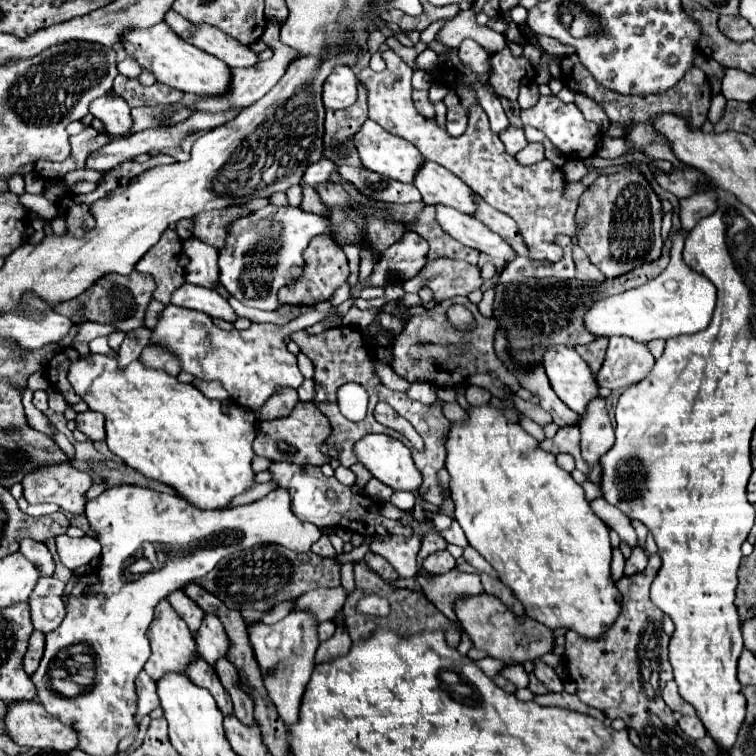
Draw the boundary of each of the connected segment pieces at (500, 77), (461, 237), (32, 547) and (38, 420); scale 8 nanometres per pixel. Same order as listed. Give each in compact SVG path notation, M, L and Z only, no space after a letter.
M504 47L500 53L494 53L490 57L490 67L492 67L492 77L490 83L500 97L506 99L516 99L518 97L518 87L526 79L526 69L528 69L528 59L524 55L514 57L510 53L510 47Z
M436 205L436 219L440 227L462 245L478 249L502 263L514 261L516 253L512 251L512 247L500 235L482 225L478 219L444 205Z
M22 539L20 541L20 553L32 561L36 567L40 567L42 577L50 577L54 573L54 561L44 543L36 543L32 539Z
M24 389L22 395L24 395L24 397L22 397L22 403L24 403L24 411L26 411L28 425L32 425L36 431L40 431L40 433L44 433L44 435L48 435L48 437L54 437L54 427L50 425L48 417L46 417L42 411L38 411L38 409L34 407L34 403L32 403L32 391L30 391L30 389Z

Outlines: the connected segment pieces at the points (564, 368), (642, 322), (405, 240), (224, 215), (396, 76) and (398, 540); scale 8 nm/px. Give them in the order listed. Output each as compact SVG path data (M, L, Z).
M550 347L544 369L556 395L578 415L584 415L588 403L600 397L594 373L572 347Z
M672 229L672 251L668 269L652 279L650 283L630 289L622 295L612 295L596 301L584 313L584 327L588 333L610 339L610 335L630 337L640 343L650 343L652 339L670 339L684 333L696 333L708 327L716 303L714 285L682 263L680 243L684 243L684 233Z
M404 233L404 237L398 243L394 243L394 247L388 247L382 253L370 277L354 285L352 297L358 299L364 287L386 287L396 285L396 279L400 279L400 283L412 279L424 267L426 253L428 243L420 235Z
M228 207L222 211L202 211L200 215L192 217L192 237L202 239L204 243L220 251L224 249L224 239L228 237L228 223L244 215L252 215L252 211L242 207Z
M386 51L386 69L382 73L372 71L370 67L362 71L360 81L368 87L368 105L370 119L382 125L392 135L404 137L412 141L420 149L420 153L434 161L454 175L458 175L476 195L480 195L494 209L510 215L524 235L524 241L530 251L530 259L556 263L564 257L560 245L556 245L558 235L566 235L570 239L578 237L580 223L576 221L576 211L580 207L578 199L566 199L564 187L566 179L560 167L550 163L534 163L530 167L522 167L516 163L512 155L506 153L504 143L496 133L492 133L488 117L480 105L468 107L468 129L462 137L452 137L446 129L436 123L428 123L424 115L420 115L412 103L412 69L392 51Z
M384 535L384 539L374 539L370 549L382 557L388 559L390 565L400 573L402 579L416 577L418 565L416 555L421 548L422 537L410 535L410 537L398 537L398 535Z

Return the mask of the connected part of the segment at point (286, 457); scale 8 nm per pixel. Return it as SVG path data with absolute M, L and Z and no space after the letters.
M298 403L294 411L288 417L276 419L276 421L260 421L256 425L256 439L254 439L254 451L260 457L266 457L270 461L286 461L296 465L318 465L330 463L330 457L324 455L322 447L328 441L328 435L332 433L332 427L328 419L318 411L314 403Z

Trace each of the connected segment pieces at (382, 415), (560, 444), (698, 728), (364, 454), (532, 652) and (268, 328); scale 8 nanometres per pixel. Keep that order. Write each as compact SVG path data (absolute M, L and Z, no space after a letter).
M378 405L374 409L374 417L376 417L378 423L382 423L382 425L386 425L386 427L398 431L398 433L402 433L416 449L422 449L422 437L410 427L410 423L406 419L402 419L400 415L396 415L396 411L392 407Z
M576 427L558 429L554 439L542 441L542 449L550 451L550 453L570 453L576 461L576 469L580 469L582 473L588 473L588 465L584 463L584 459L580 455L580 439L576 439Z
M680 717L678 725L692 739L702 739L706 735L706 729L698 717Z
M366 435L356 443L358 461L394 491L418 491L422 475L416 469L410 449L388 435Z
M480 593L474 597L460 597L454 601L454 611L456 617L460 619L462 627L470 635L472 643L476 649L486 651L494 659L502 661L514 661L514 663L524 663L538 659L554 649L554 633L552 629L544 627L542 623L536 623L528 615L516 617L498 597Z
M168 305L162 313L158 327L152 329L152 343L158 343L178 355L182 361L182 371L192 373L196 379L220 381L236 405L258 411L272 397L272 393L278 393L284 387L298 389L304 381L296 363L296 355L286 349L284 337L292 331L303 330L324 320L336 310L336 307L332 307L325 313L311 311L284 327L254 323L246 331L224 331L218 329L212 319L202 311Z

